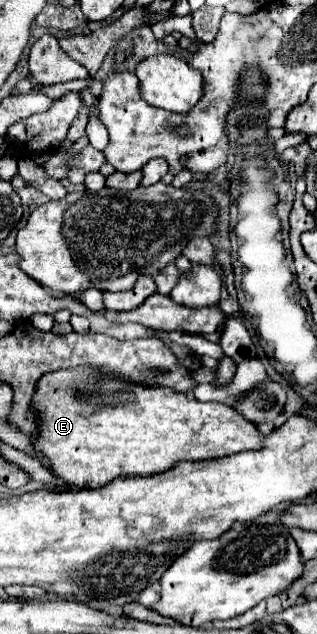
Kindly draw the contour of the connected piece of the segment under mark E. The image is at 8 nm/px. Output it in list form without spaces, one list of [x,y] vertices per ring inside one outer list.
[[[88,368],[42,376],[34,394],[34,408],[40,416],[38,436],[32,440],[36,450],[50,458],[52,472],[76,488],[102,488],[108,480],[116,480],[116,476],[156,476],[156,472],[168,472],[168,468],[180,460],[214,460],[262,448],[262,434],[258,426],[240,416],[232,406],[198,402],[194,396],[172,388],[122,384],[116,378],[112,380],[108,374],[104,374],[104,380],[98,380],[98,372]]]

